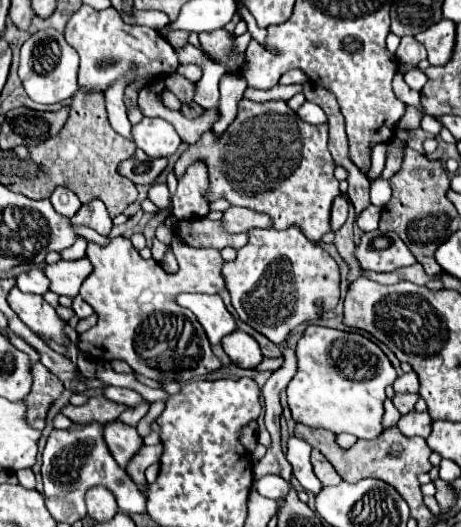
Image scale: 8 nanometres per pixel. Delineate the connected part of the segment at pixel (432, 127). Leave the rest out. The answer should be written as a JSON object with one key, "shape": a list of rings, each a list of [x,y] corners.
{"shape":[[[424,114],[420,121],[420,128],[437,136],[441,131],[441,124],[434,117]]]}

